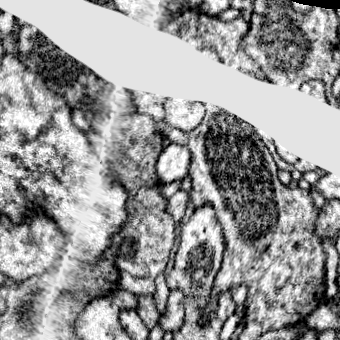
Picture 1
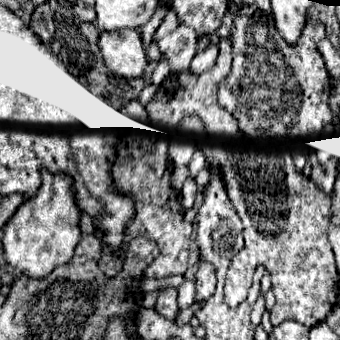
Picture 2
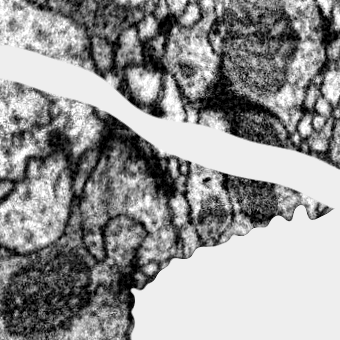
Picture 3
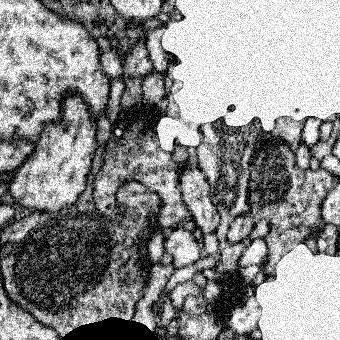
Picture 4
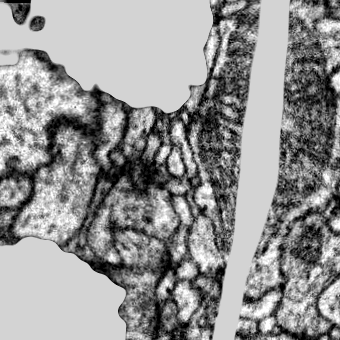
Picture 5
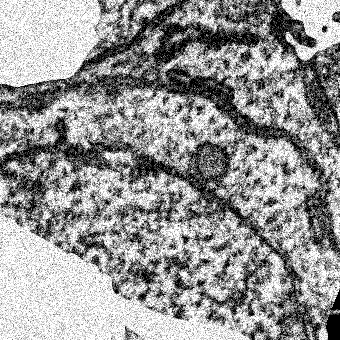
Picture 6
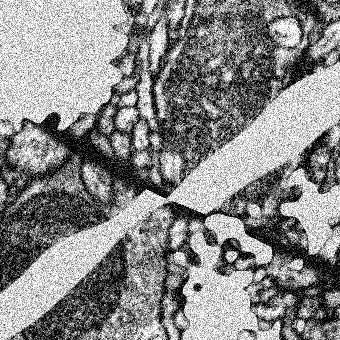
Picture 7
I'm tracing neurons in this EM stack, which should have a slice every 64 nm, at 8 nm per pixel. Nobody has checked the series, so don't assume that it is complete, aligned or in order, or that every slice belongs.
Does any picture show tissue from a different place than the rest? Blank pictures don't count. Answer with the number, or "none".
6

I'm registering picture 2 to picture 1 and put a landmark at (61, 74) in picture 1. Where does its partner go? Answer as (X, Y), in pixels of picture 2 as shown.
(81, 62)

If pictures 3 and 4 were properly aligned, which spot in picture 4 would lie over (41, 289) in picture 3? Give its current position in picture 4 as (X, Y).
(56, 253)

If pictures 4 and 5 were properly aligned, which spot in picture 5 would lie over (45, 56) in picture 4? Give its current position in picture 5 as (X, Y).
(38, 98)

